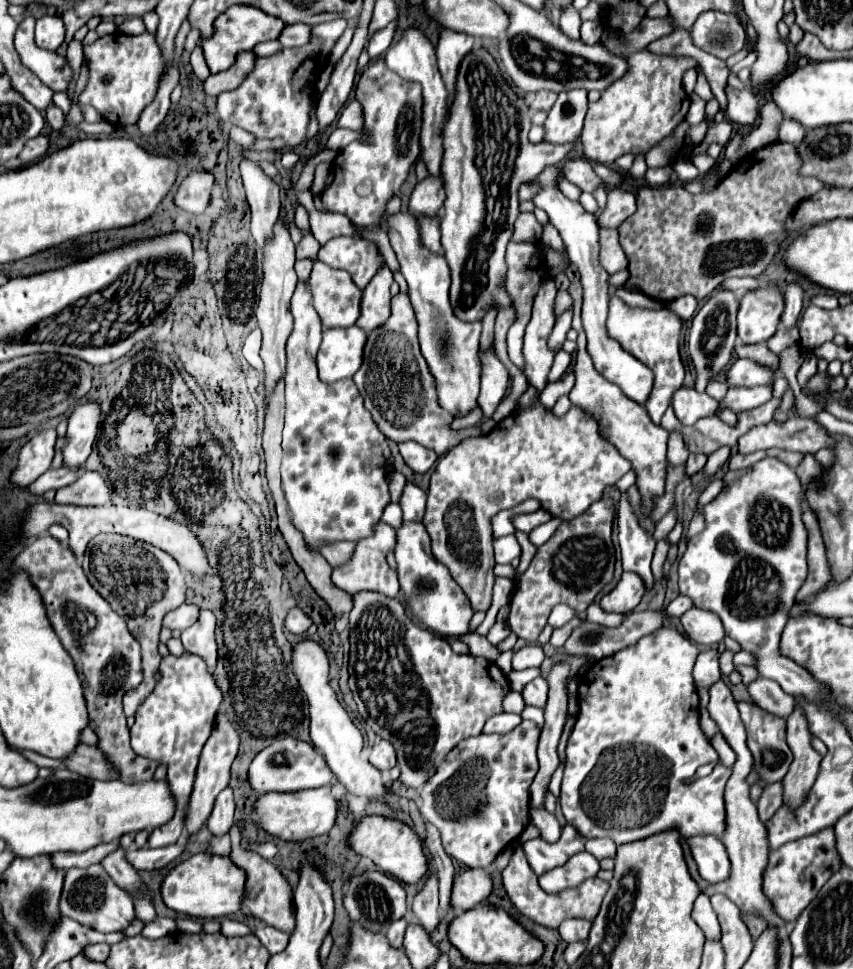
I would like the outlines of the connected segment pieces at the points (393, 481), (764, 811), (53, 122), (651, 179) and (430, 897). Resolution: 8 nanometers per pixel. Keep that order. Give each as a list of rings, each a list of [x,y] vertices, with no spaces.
[[[398,470],[388,478],[388,488],[390,488],[390,496],[392,496],[392,500],[394,500],[394,502],[398,502],[398,498],[400,498],[400,494],[402,494],[404,484],[406,484],[406,478],[404,478],[404,474],[402,474],[402,472],[398,472]]]
[[[776,782],[776,784],[768,784],[764,786],[764,792],[758,800],[758,814],[762,818],[762,822],[768,822],[774,812],[782,806],[782,794],[784,794],[784,788],[782,788],[782,782]]]
[[[50,104],[46,108],[46,120],[48,120],[48,124],[54,130],[62,130],[62,126],[64,126],[64,112],[56,104]]]
[[[664,166],[664,168],[650,168],[646,172],[646,182],[650,186],[664,186],[670,182],[670,176],[672,176],[672,168],[670,166]]]
[[[428,876],[424,882],[422,892],[414,898],[412,904],[420,924],[424,926],[426,932],[434,932],[438,928],[440,916],[438,916],[438,880],[436,876]]]

